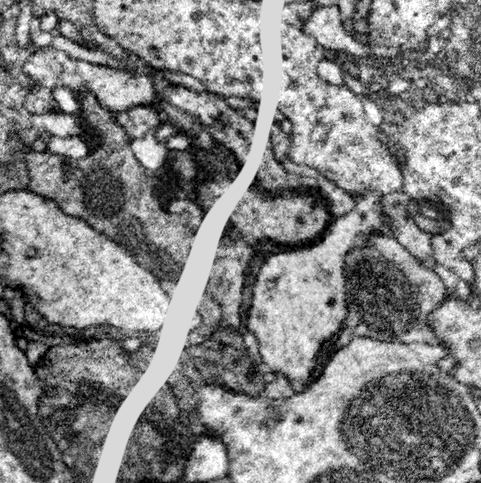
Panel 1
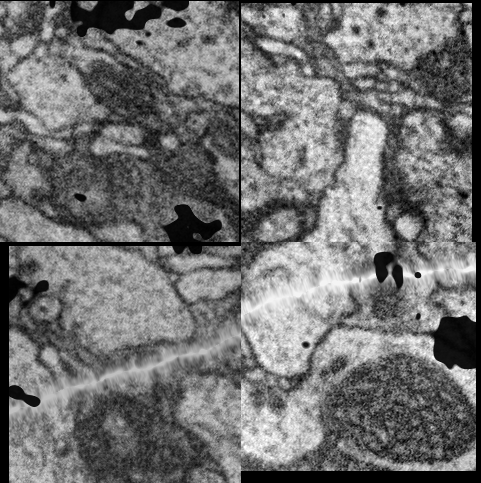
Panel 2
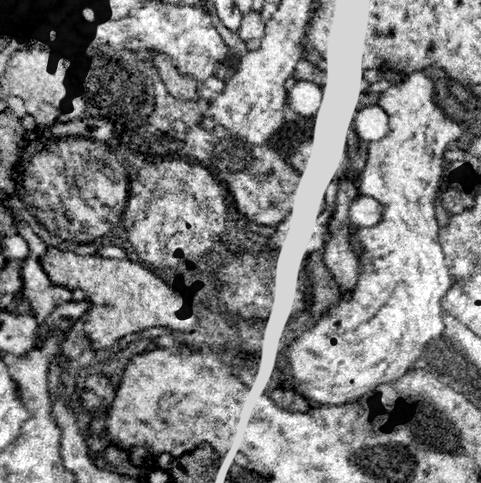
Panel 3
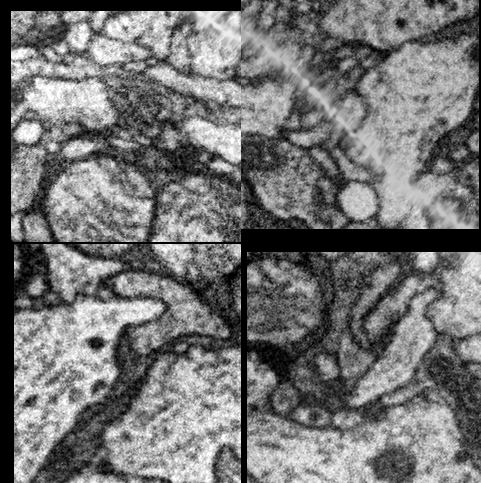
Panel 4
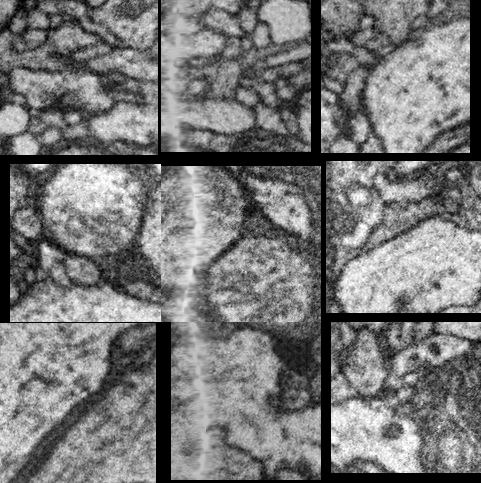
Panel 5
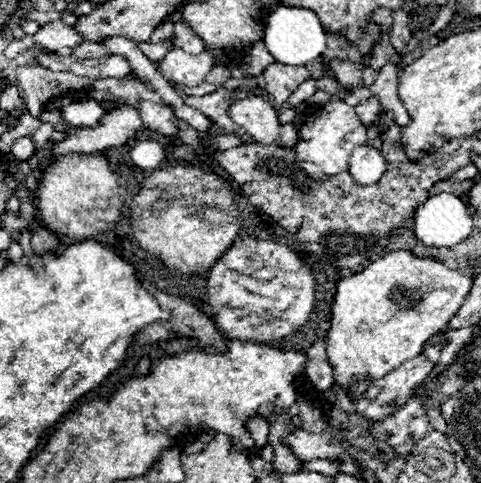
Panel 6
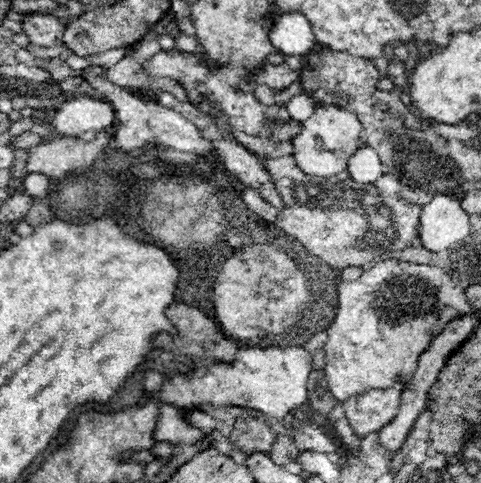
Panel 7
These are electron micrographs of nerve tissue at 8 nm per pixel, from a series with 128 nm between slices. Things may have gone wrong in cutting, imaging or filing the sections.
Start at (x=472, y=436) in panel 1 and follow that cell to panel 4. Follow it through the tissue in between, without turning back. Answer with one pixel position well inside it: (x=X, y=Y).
(x=407, y=469)

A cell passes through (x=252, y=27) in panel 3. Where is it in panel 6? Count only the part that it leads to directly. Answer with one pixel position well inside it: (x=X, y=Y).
(x=177, y=65)

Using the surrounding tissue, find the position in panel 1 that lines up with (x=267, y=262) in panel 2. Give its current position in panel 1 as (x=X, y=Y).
(x=288, y=275)

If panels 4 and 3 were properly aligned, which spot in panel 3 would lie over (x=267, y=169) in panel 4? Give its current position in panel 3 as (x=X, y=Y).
(x=249, y=175)

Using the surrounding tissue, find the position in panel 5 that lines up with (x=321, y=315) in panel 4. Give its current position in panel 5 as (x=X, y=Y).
(x=310, y=298)

